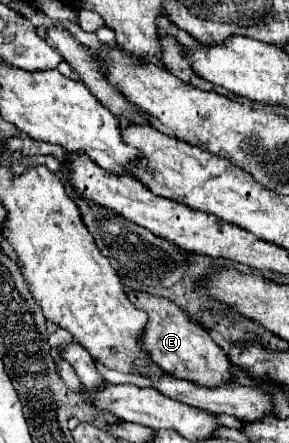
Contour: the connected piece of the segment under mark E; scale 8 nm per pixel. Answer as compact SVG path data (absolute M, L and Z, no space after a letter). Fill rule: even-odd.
M132 291L128 293L128 297L136 305L136 309L148 313L148 323L142 331L140 341L150 355L150 361L178 379L186 379L204 387L218 387L232 379L232 363L228 361L228 355L176 303L144 291Z

